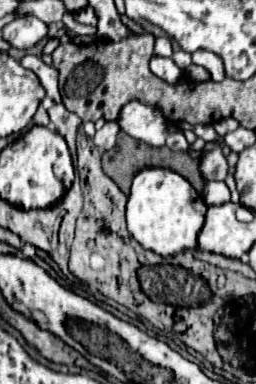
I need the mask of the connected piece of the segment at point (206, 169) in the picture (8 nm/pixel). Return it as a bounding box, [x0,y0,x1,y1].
[200,142,228,180]

